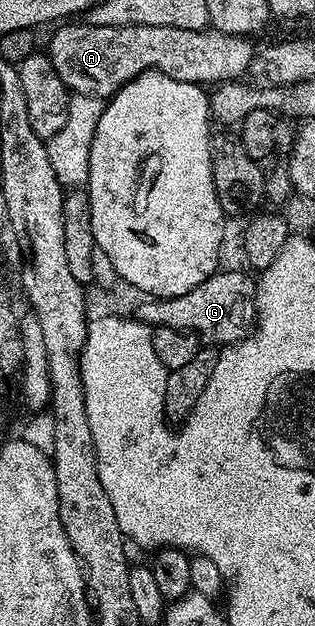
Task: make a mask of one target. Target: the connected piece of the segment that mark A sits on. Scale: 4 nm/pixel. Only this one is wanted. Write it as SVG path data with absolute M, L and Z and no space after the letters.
M74 20L55 30L58 31L50 38L48 53L56 76L60 76L74 94L91 94L93 98L103 100L146 70L158 70L164 76L172 76L172 80L199 84L238 80L249 71L256 53L255 47L250 47L243 35L225 34L213 28L87 26Z

